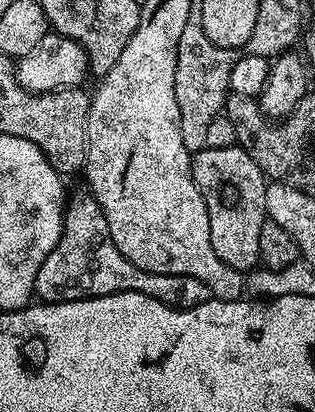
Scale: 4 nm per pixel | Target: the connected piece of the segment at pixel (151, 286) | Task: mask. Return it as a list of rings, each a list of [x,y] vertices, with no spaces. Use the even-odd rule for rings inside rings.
[[[88,190],[71,191],[67,195],[62,237],[60,242],[56,242],[52,254],[44,258],[40,274],[36,274],[34,291],[39,301],[48,304],[91,300],[117,292],[148,294],[169,308],[195,308],[212,298],[208,286],[204,286],[200,278],[152,274],[148,270],[140,270],[140,266],[132,266],[132,262],[128,262],[128,258],[124,258],[124,254],[116,250],[116,242],[112,242],[108,222],[96,198]]]

